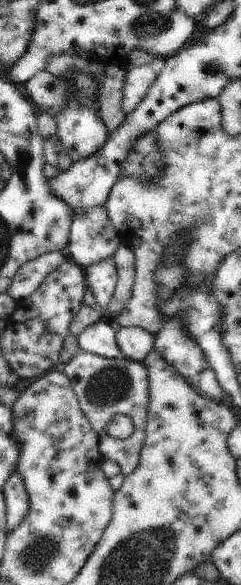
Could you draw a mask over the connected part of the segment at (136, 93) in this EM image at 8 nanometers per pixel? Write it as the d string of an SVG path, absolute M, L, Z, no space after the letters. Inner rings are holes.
M156 57L151 64L130 68L125 77L124 99L122 102L122 109L126 115L133 112L146 97L164 64L165 58Z

